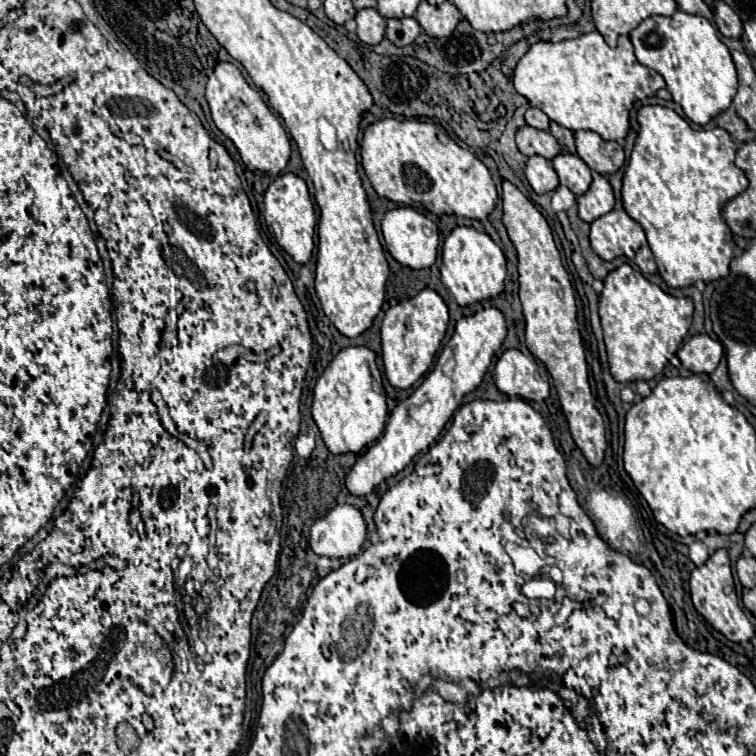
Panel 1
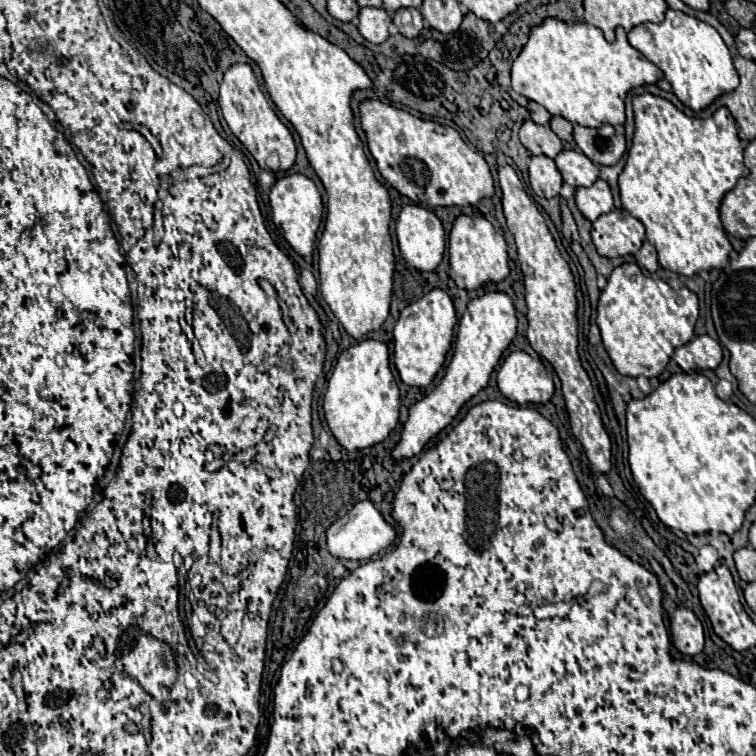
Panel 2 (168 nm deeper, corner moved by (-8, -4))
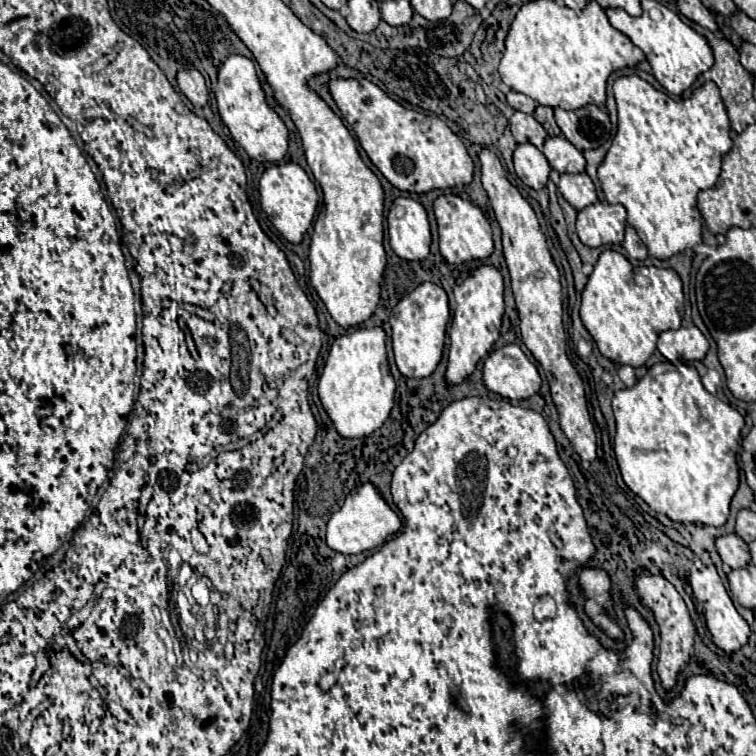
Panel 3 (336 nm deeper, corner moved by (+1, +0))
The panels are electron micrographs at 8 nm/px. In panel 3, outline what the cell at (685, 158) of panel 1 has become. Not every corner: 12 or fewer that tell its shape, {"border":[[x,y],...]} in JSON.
{"border":[[616,78],[598,180],[648,254],[702,242],[732,148],[714,82],[682,100]]}

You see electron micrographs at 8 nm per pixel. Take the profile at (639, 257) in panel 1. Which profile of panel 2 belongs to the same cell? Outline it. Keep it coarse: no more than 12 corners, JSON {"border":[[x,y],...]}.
{"border":[[647,240],[643,242],[637,264],[649,274],[659,268],[657,252]]}

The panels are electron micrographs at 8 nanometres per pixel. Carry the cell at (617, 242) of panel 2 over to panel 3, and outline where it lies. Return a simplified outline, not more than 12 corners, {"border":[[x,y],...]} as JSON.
{"border":[[596,202],[578,212],[586,246],[618,246],[626,228],[622,204]]}

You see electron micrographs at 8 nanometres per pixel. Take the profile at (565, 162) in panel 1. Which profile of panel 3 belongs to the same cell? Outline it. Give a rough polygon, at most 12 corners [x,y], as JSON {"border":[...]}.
{"border":[[564,136],[544,142],[554,170],[584,172],[586,160]]}

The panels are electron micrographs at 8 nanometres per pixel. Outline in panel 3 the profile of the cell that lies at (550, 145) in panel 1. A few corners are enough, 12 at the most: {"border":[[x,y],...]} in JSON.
{"border":[[512,114],[510,130],[518,144],[542,148],[546,130],[532,114]]}

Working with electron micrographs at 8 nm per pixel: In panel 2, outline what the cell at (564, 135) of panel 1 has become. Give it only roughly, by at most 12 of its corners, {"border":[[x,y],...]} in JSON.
{"border":[[561,116],[551,118],[551,130],[567,150],[577,148],[573,124]]}

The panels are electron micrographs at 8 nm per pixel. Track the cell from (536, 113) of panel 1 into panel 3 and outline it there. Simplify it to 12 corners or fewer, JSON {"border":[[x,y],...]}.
{"border":[[508,92],[508,104],[520,112],[534,112],[536,102],[520,92]]}

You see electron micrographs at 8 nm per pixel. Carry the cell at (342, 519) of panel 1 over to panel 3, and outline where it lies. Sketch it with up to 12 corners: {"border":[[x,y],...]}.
{"border":[[366,482],[328,520],[326,542],[360,554],[402,526]]}

